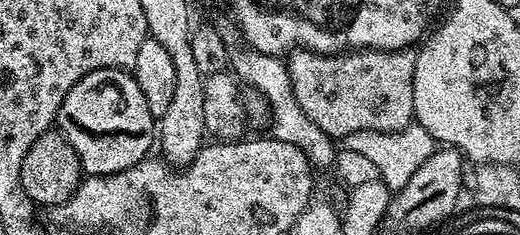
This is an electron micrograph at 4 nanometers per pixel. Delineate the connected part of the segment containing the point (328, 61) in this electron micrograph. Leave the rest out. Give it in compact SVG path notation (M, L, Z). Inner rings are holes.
M410 48L352 49L345 53L293 49L285 62L301 110L334 139L353 135L353 131L401 131L415 121L415 53Z

